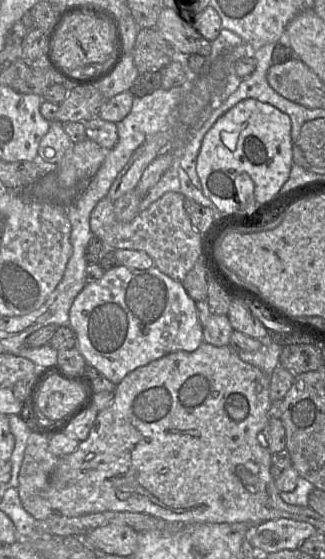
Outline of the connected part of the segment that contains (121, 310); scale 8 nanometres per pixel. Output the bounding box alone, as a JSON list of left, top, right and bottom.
[68,266,203,385]

